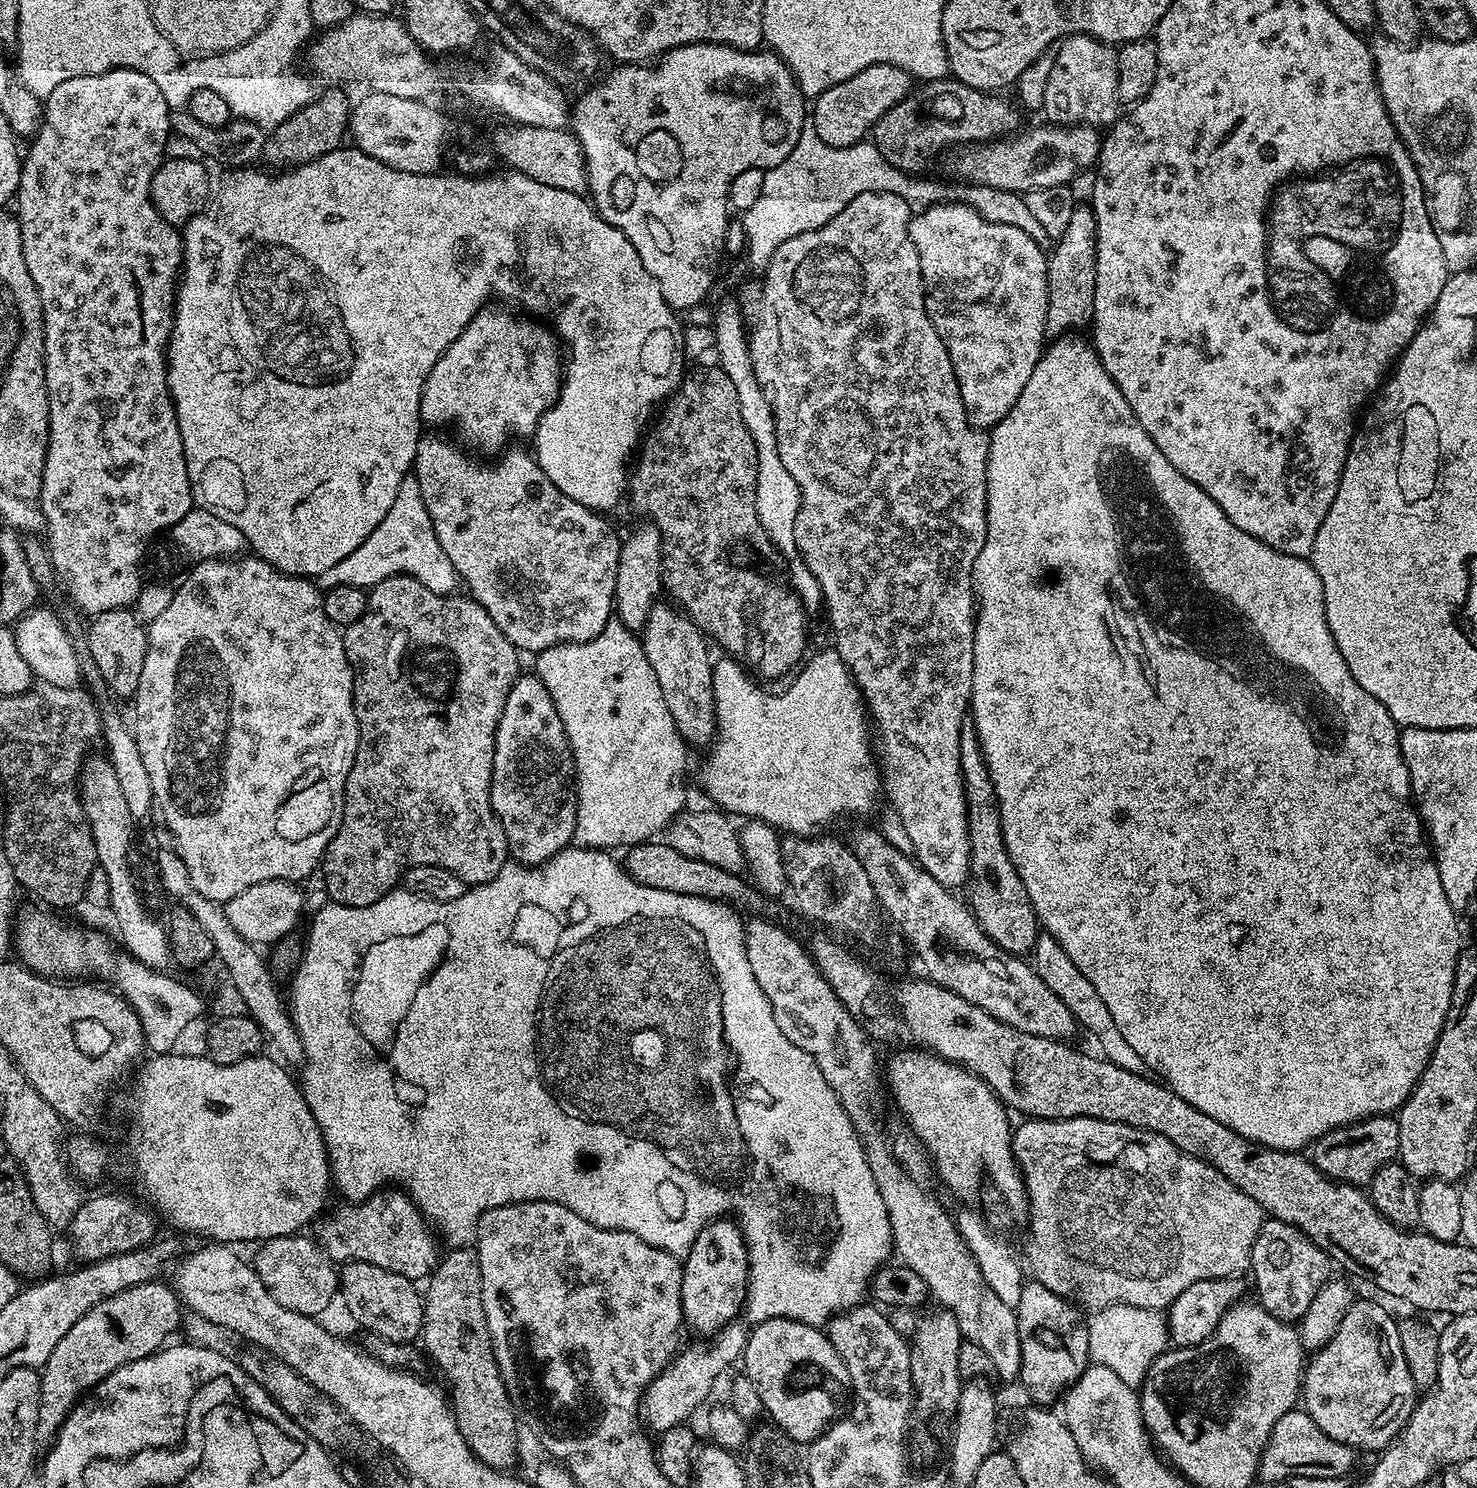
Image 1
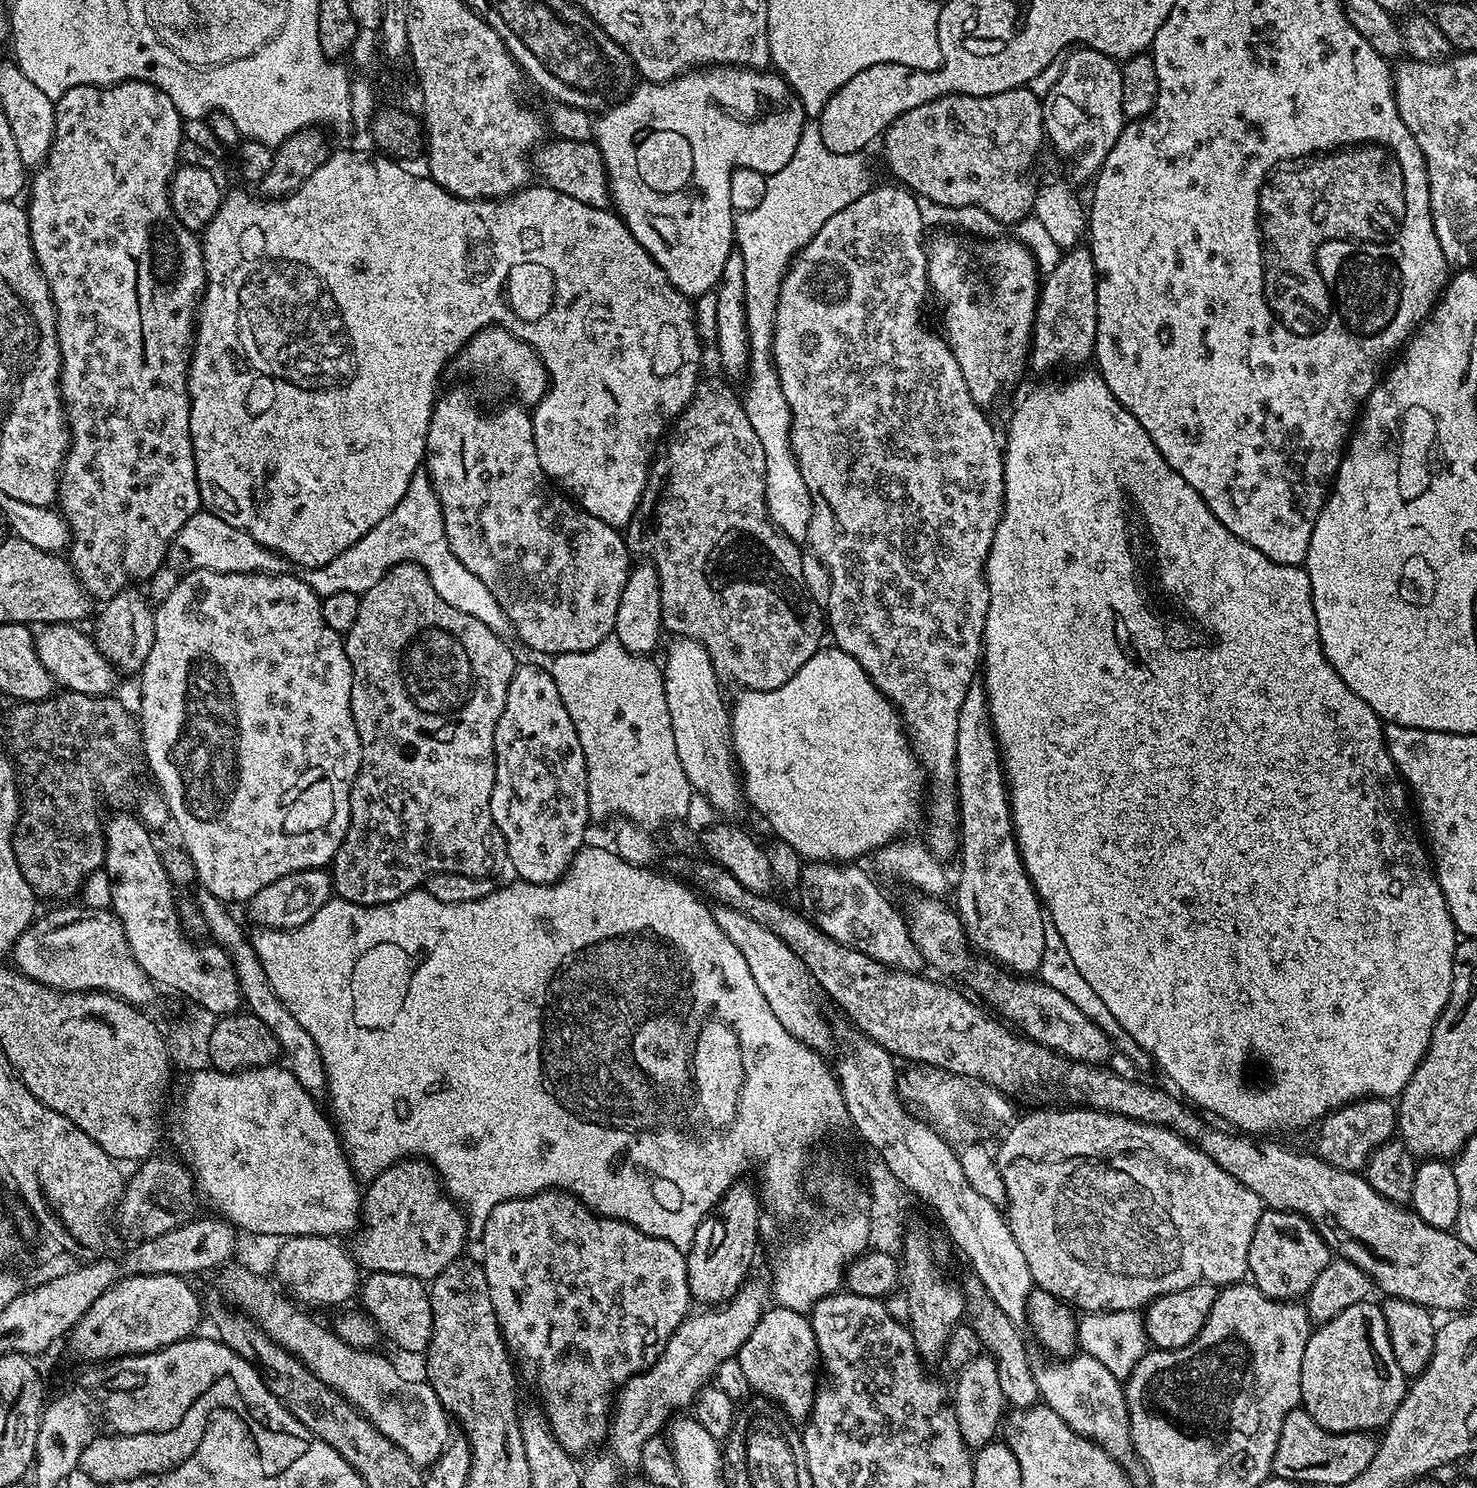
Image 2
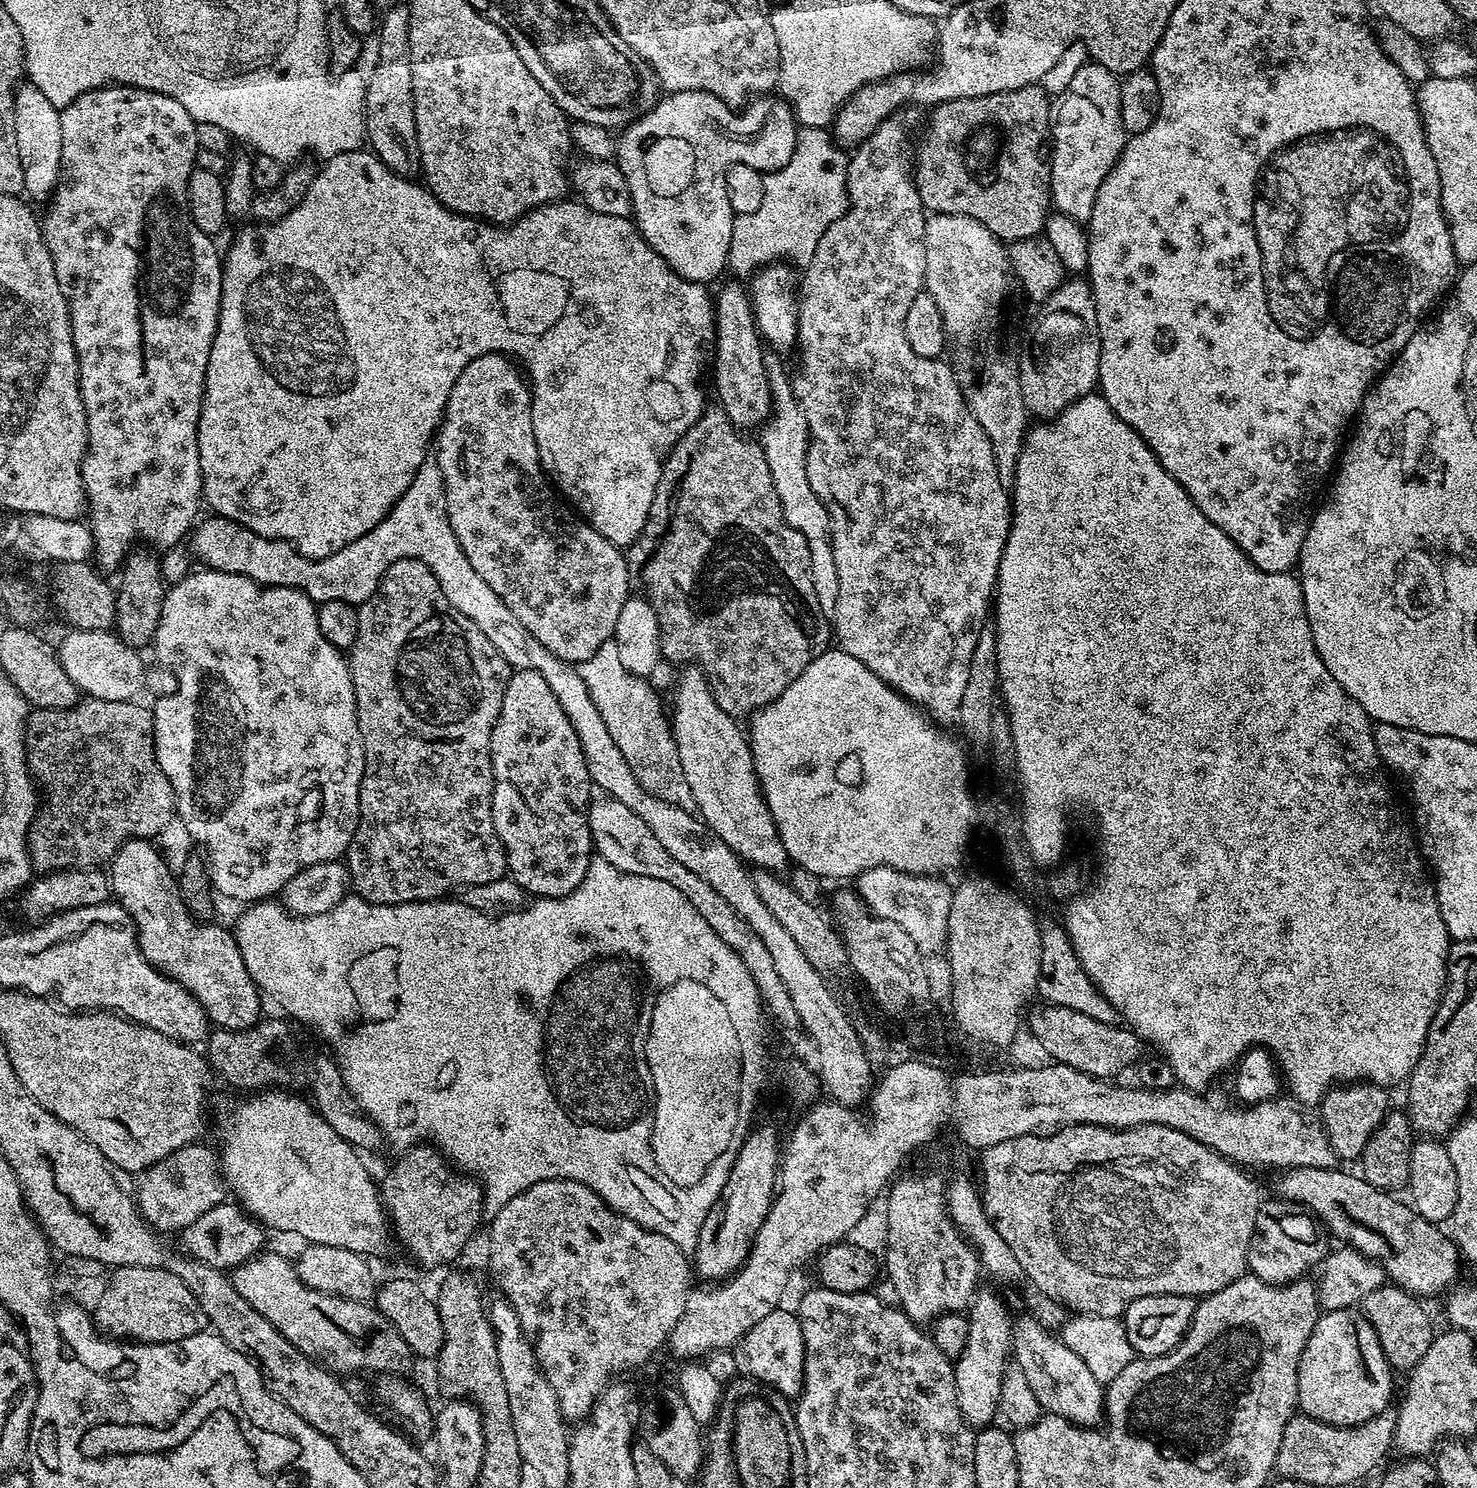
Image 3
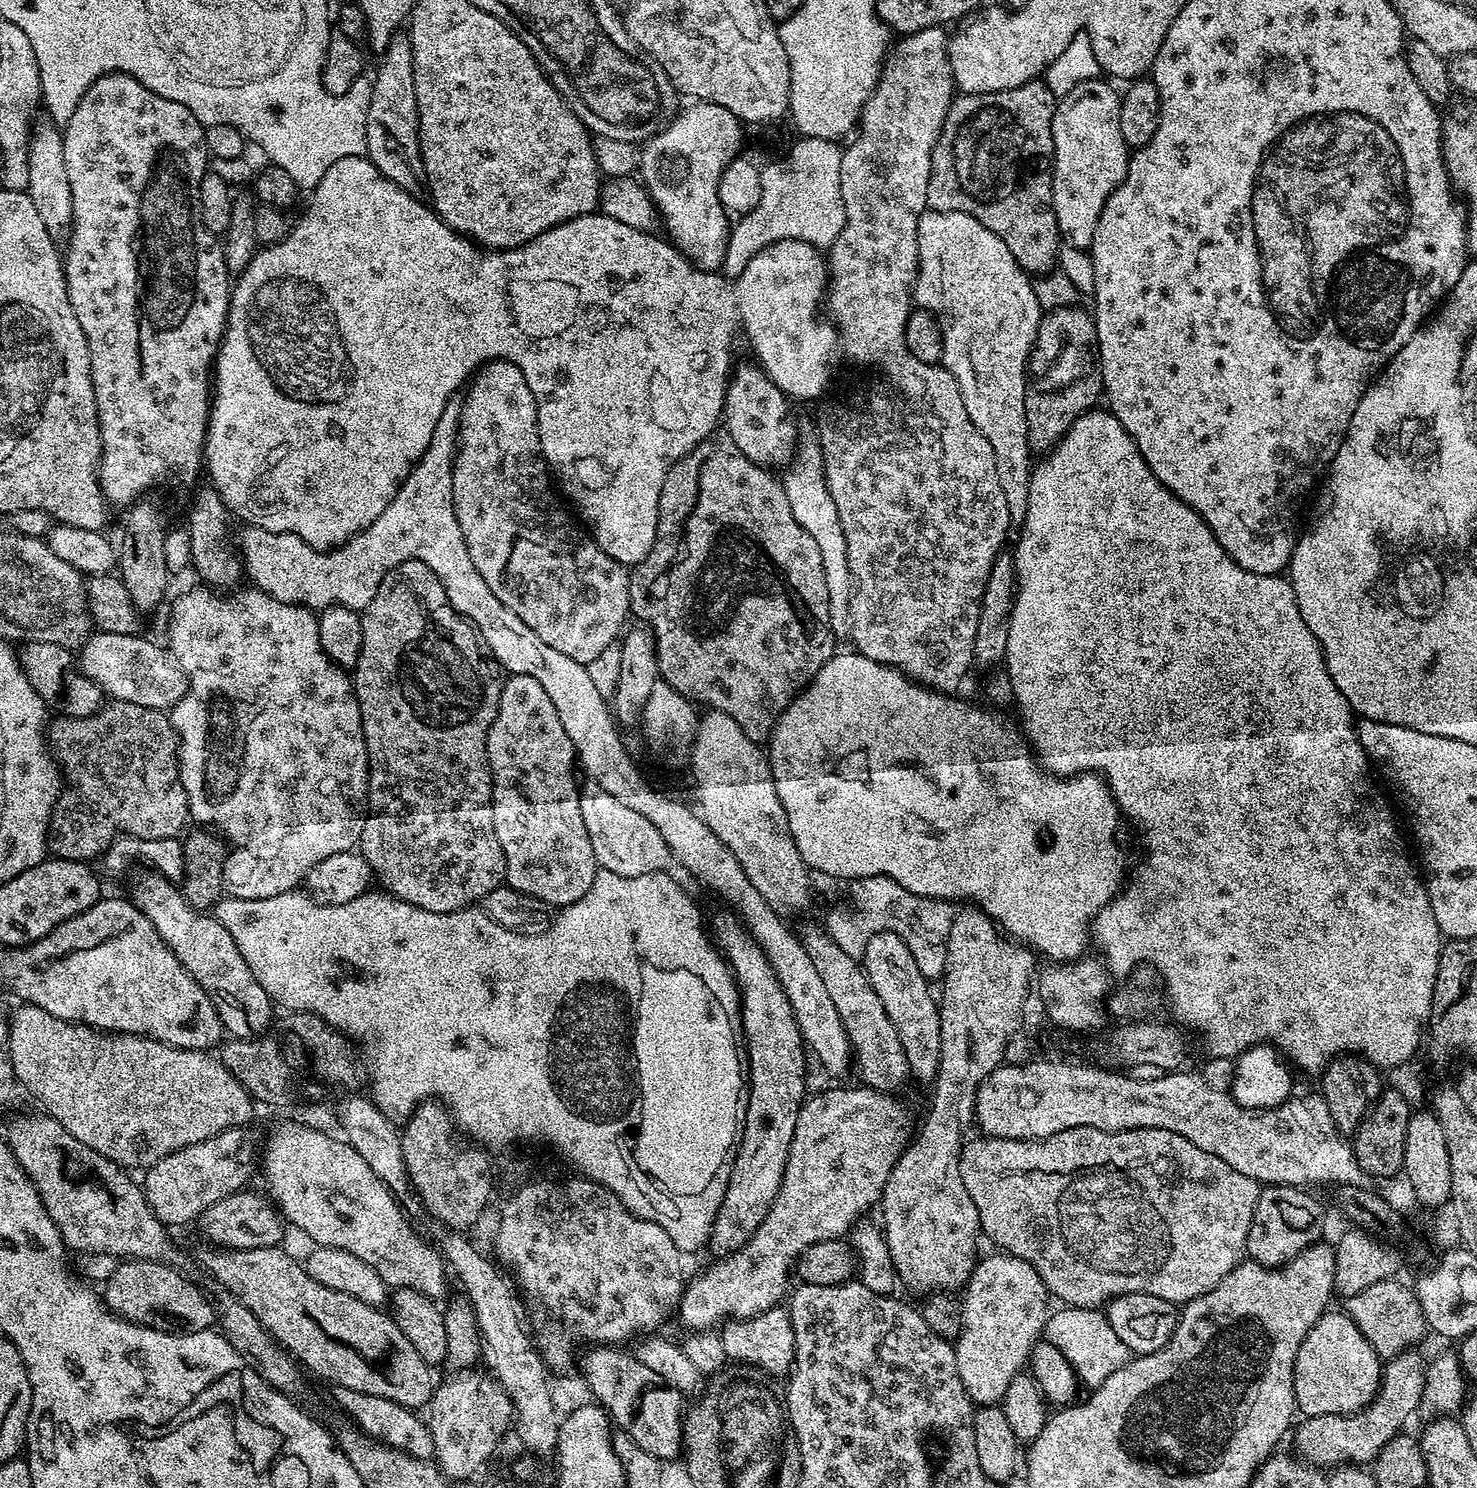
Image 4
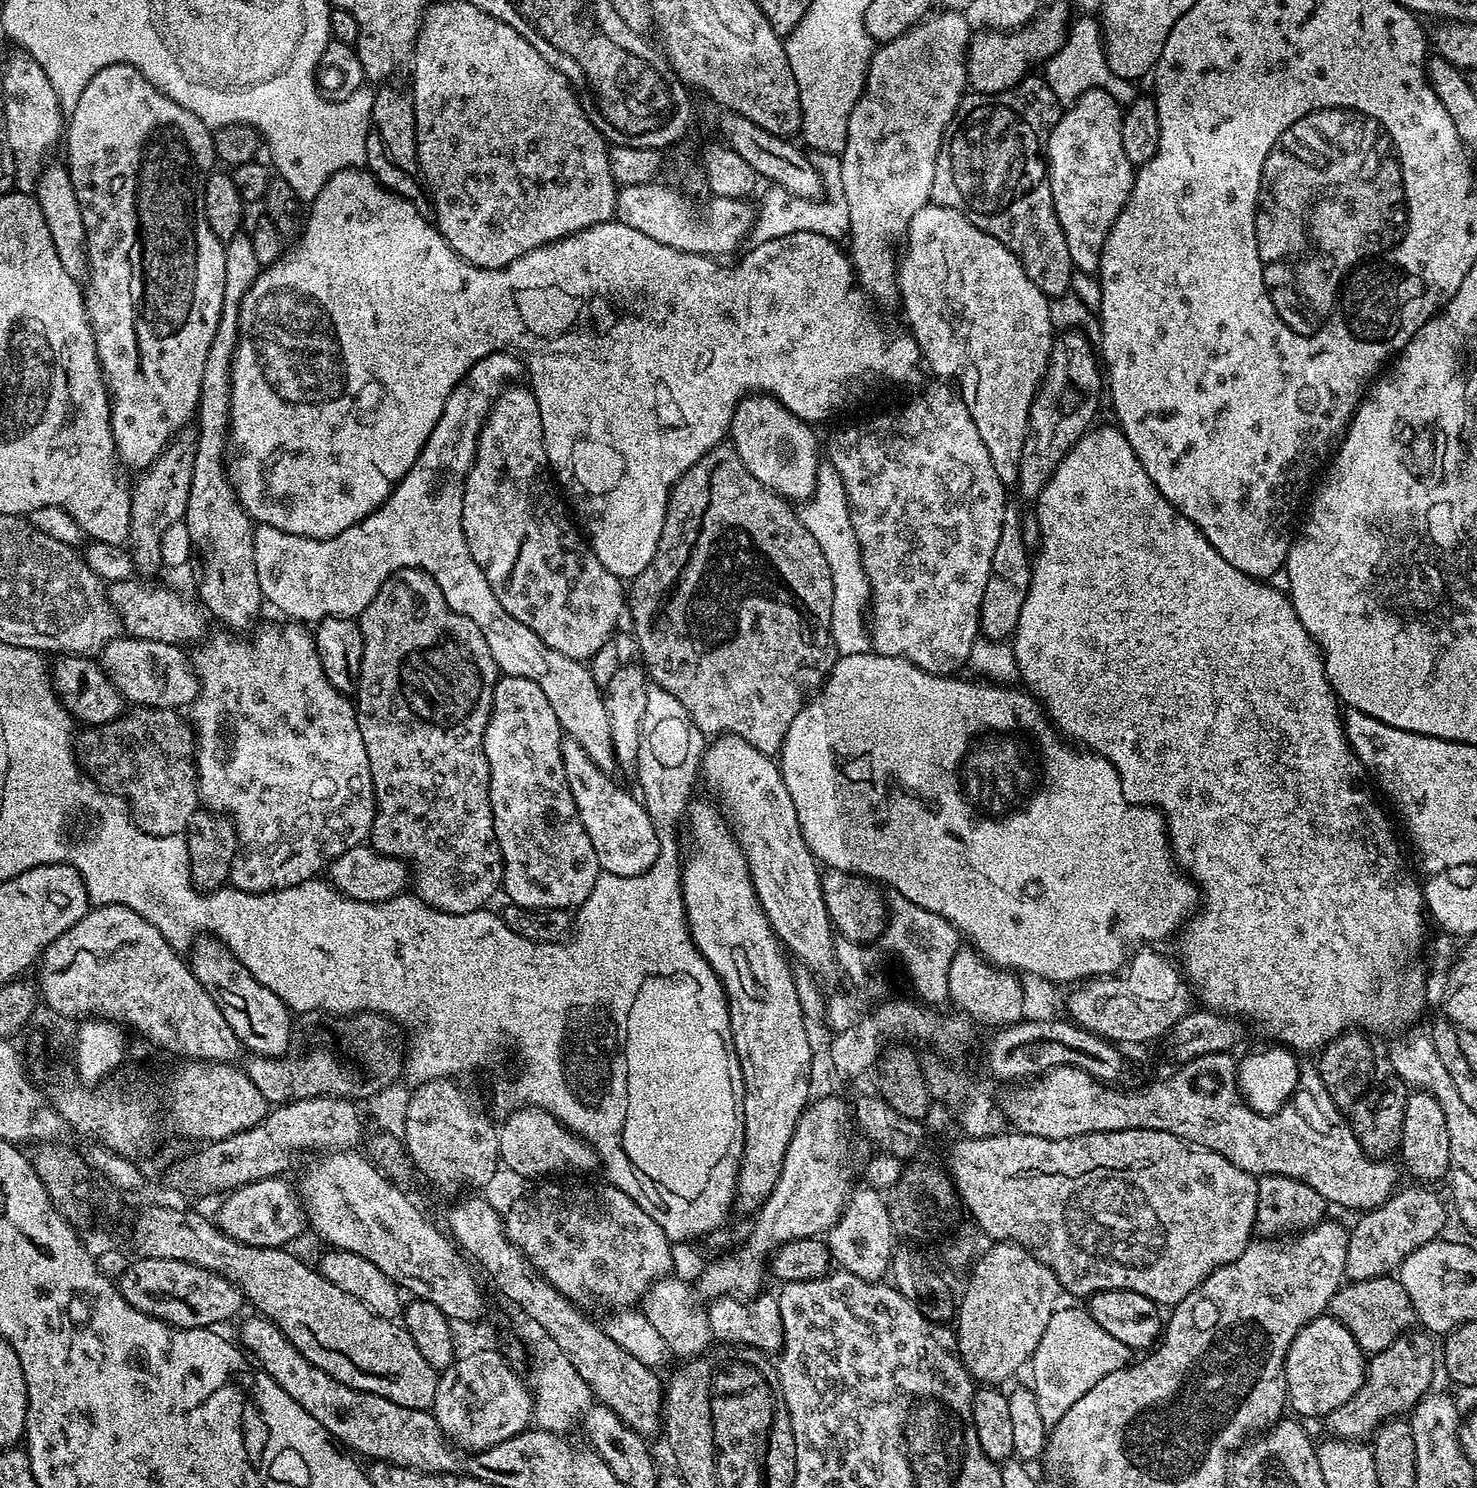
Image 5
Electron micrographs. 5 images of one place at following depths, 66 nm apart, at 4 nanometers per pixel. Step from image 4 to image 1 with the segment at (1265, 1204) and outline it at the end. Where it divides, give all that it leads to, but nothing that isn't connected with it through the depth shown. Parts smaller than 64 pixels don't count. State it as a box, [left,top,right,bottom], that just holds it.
[1250,1219,1330,1322]

